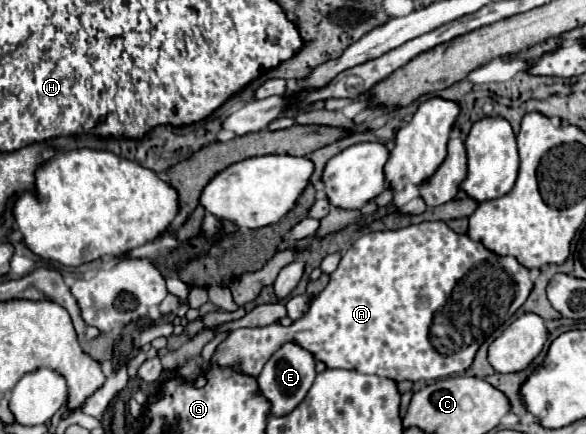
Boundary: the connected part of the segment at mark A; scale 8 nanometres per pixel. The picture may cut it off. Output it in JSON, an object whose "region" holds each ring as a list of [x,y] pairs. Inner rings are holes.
{"region":[[[423,221],[419,225],[409,225],[397,231],[369,231],[359,235],[353,245],[341,255],[339,267],[329,275],[329,283],[327,287],[311,301],[309,311],[297,319],[293,325],[283,327],[281,323],[271,323],[265,327],[251,327],[251,329],[237,329],[233,333],[229,333],[215,349],[211,363],[219,365],[219,367],[235,367],[237,371],[243,371],[245,375],[259,375],[259,371],[263,369],[263,365],[267,363],[267,359],[287,341],[297,341],[301,343],[303,349],[311,351],[311,355],[315,355],[317,361],[325,363],[329,369],[353,369],[359,373],[367,373],[367,375],[383,375],[395,383],[401,381],[431,381],[431,379],[445,379],[457,373],[463,373],[465,369],[471,367],[477,349],[481,347],[481,343],[495,331],[499,329],[503,323],[507,323],[513,313],[525,303],[525,299],[529,297],[533,289],[533,281],[529,277],[529,269],[525,269],[515,257],[499,257],[491,251],[487,251],[481,243],[469,239],[467,235],[459,235],[453,229],[447,227],[445,221]]]}

